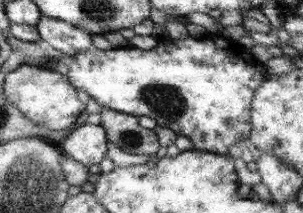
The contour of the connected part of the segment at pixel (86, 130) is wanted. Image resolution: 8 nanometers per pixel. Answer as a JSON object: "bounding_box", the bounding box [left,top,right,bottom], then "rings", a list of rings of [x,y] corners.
{"bounding_box":[61,119,108,165],"rings":[[[91,119],[77,126],[61,144],[62,153],[83,165],[99,164],[107,153],[108,137],[103,126]]]}

